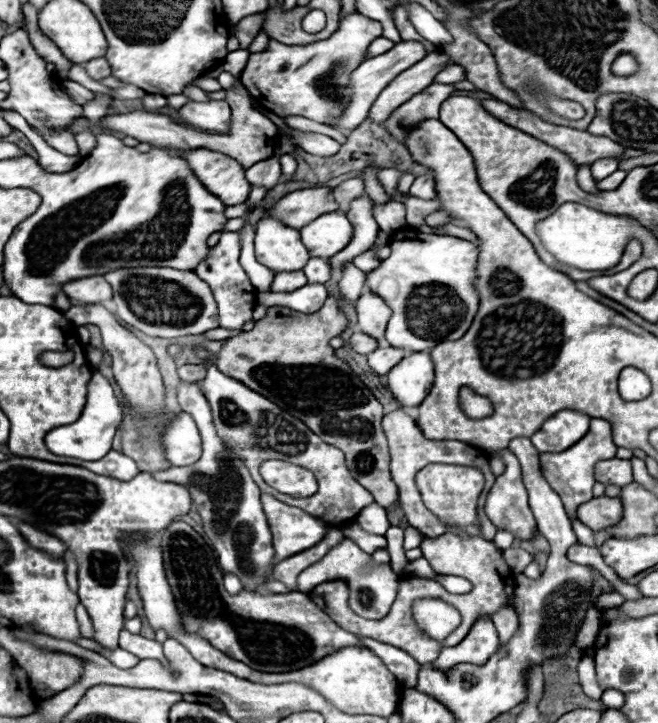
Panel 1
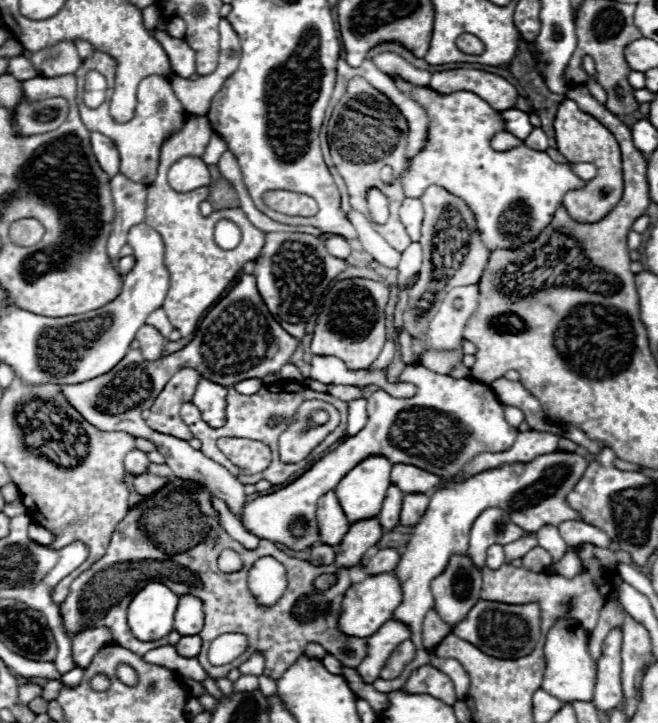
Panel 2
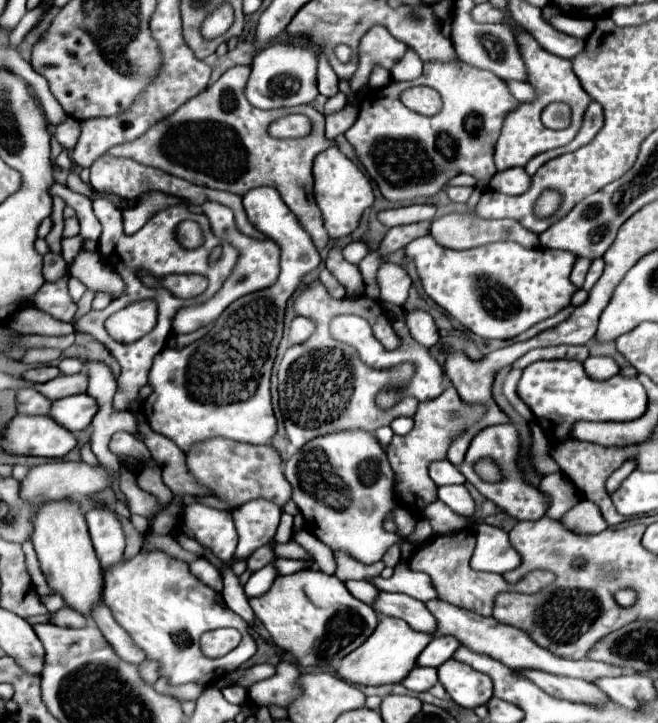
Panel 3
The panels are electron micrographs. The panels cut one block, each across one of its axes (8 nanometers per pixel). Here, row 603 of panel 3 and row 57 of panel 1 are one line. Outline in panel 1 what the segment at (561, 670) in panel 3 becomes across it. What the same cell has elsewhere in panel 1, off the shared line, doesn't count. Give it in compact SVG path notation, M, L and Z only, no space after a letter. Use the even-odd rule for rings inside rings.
M436 50L426 58L422 58L418 64L414 64L412 68L398 74L374 100L368 112L368 120L384 122L392 114L392 110L396 110L402 102L408 102L414 94L418 94L418 90L430 86L436 72L442 70L446 64L452 64L452 60L440 54L440 50Z

